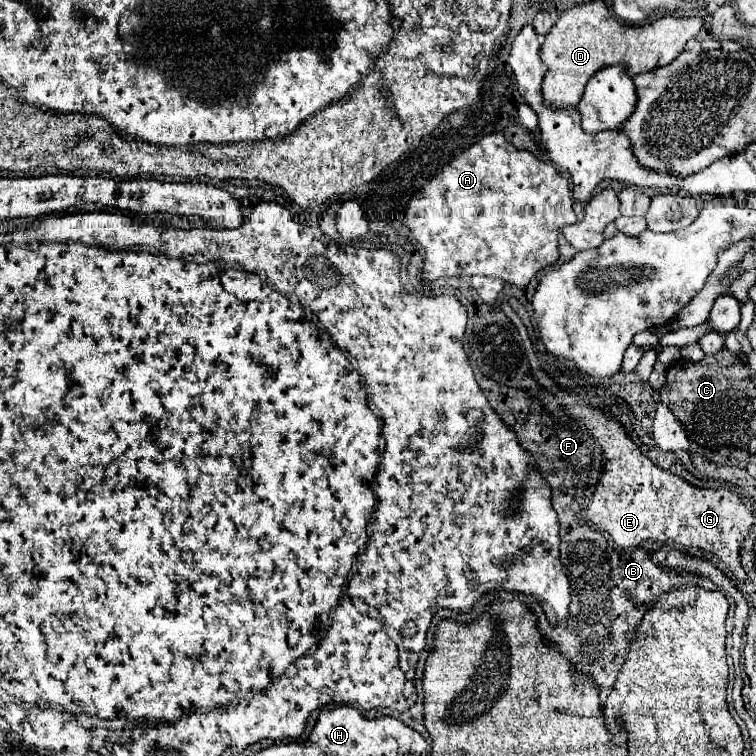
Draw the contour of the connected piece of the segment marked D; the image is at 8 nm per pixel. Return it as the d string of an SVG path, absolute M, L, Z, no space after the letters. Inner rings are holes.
M590 1L572 7L560 15L560 19L546 35L544 45L540 49L540 59L548 67L542 85L544 101L552 105L554 111L576 107L590 77L610 65L622 63L630 77L664 67L678 57L686 41L696 37L700 29L702 29L700 17L666 15L646 25L626 25L612 17L604 1Z

